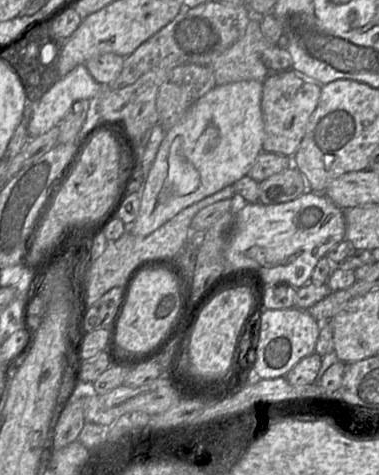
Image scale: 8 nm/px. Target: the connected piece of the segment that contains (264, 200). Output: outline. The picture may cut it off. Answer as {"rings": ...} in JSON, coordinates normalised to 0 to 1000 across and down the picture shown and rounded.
{"rings":[[[765,349],[683,385],[683,419],[691,429],[739,429],[786,417],[813,398],[792,360]]]}

